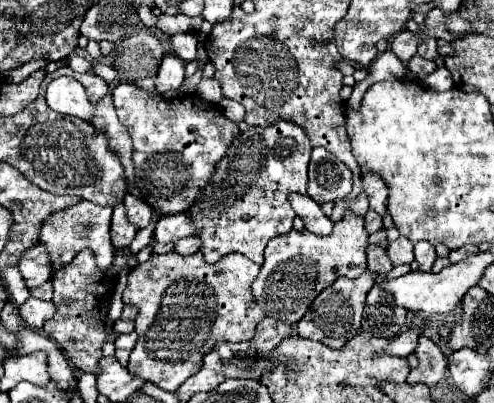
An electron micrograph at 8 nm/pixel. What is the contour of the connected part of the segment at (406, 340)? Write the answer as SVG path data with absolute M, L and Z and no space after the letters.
M419 326L403 332L401 336L389 340L387 354L391 354L391 356L403 356L403 358L409 356L409 354L415 350L415 344L417 344L419 336L421 336L421 328L419 328Z

